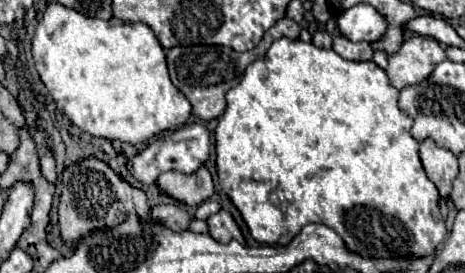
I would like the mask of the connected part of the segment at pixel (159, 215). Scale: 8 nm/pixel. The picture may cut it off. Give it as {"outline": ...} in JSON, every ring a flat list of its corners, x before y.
{"outline":[[168,203,168,205,158,205,150,213,152,219,168,225,170,229,186,229,190,225,192,215,178,203]]}

